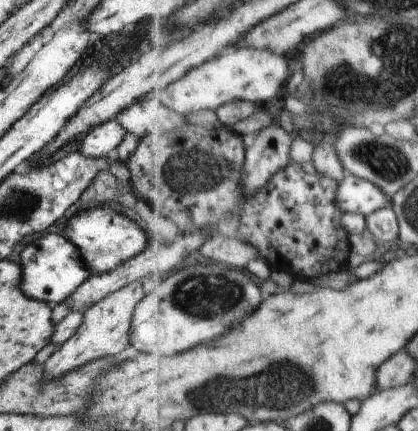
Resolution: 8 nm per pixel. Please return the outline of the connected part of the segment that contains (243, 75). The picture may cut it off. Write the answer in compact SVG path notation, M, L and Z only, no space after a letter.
M235 50L235 54L225 54L215 62L203 64L203 68L193 69L181 80L175 81L167 88L155 89L148 94L148 98L160 103L162 100L169 108L182 115L192 115L199 111L217 111L227 103L233 101L253 101L263 105L267 100L279 96L283 86L291 76L289 60L281 53L270 50Z

